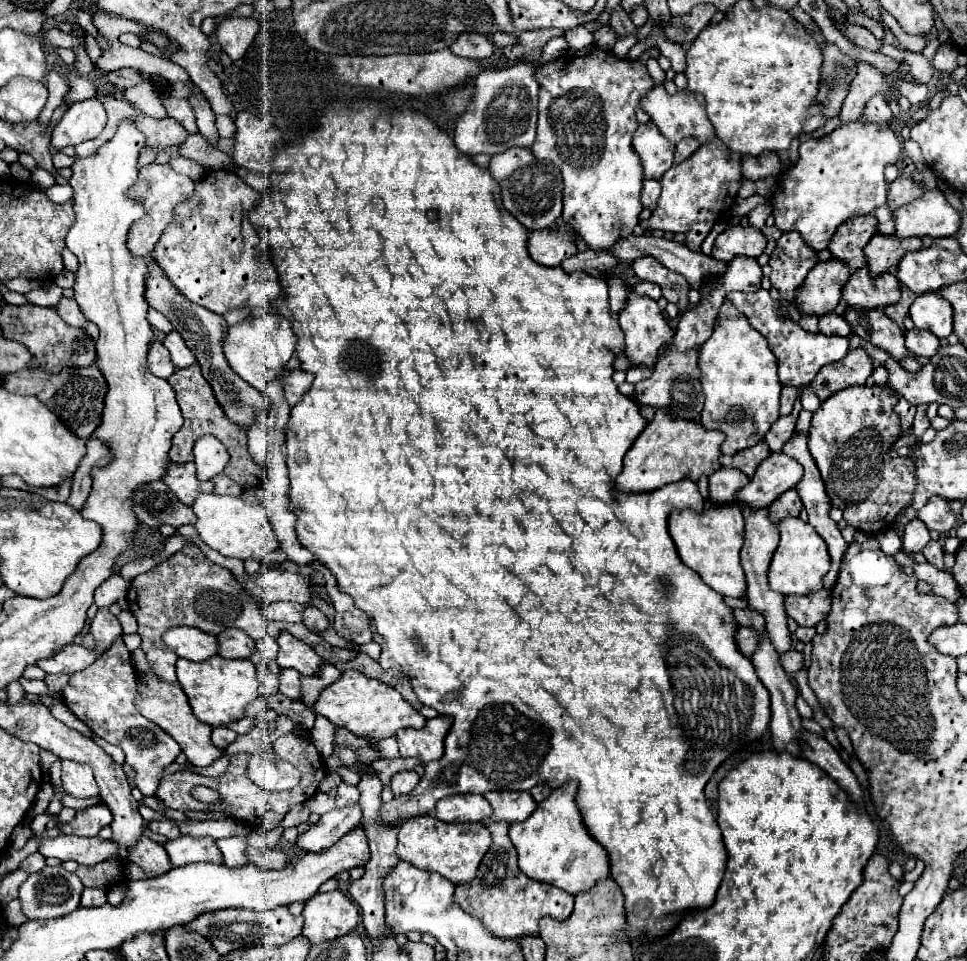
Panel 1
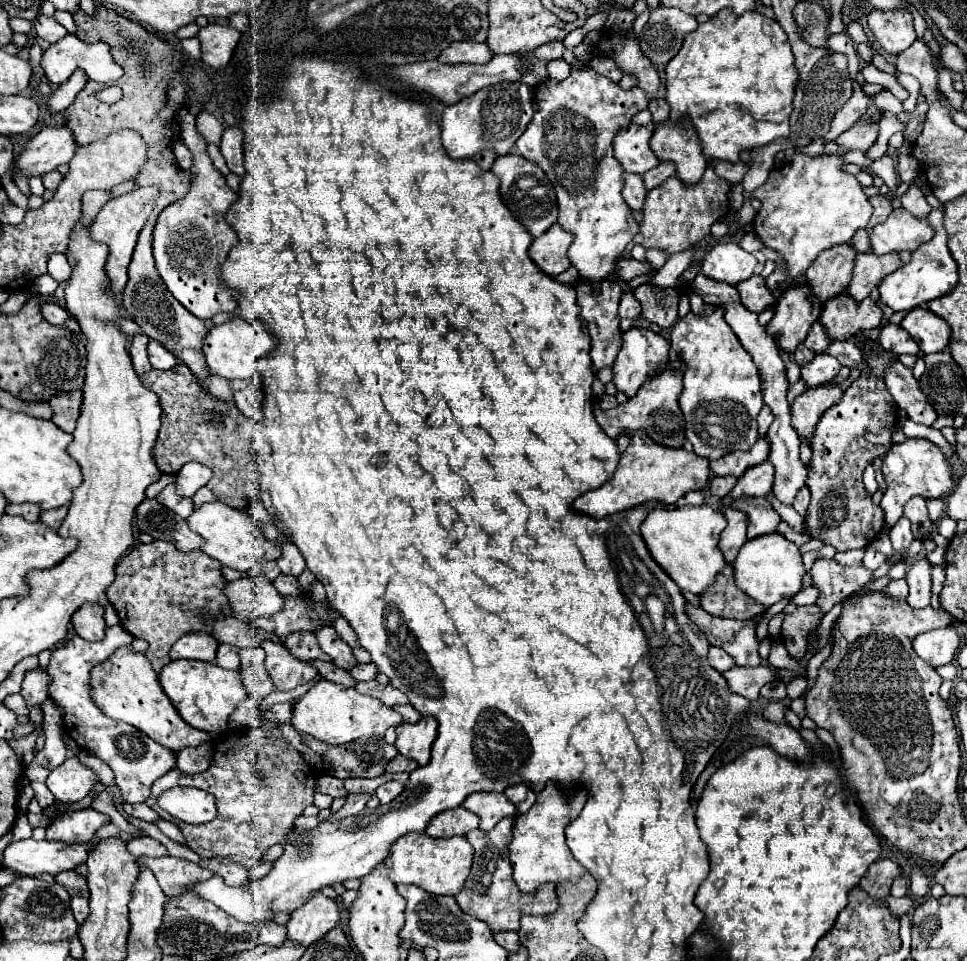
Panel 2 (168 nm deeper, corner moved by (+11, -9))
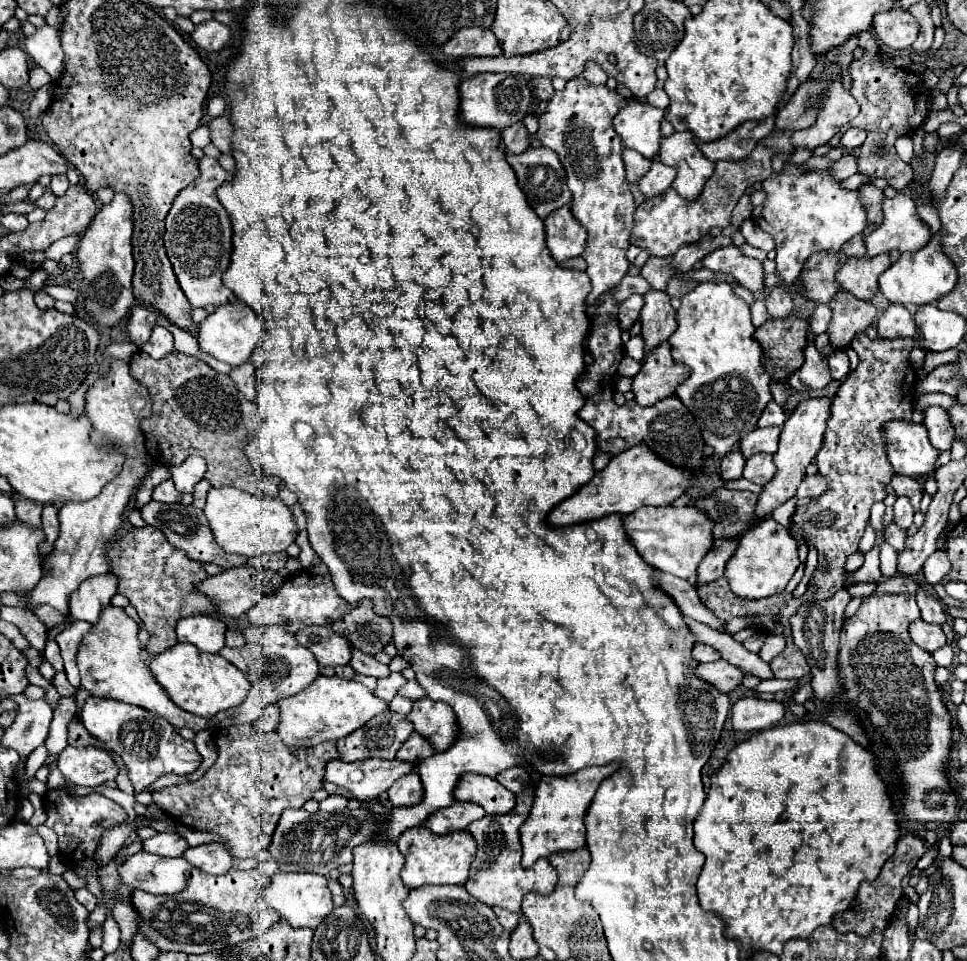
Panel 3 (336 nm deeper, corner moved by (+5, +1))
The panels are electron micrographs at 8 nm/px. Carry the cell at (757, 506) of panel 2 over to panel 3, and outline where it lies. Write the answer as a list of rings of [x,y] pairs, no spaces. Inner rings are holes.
[[[719,487],[705,499],[695,501],[699,509],[705,509],[707,515],[715,521],[713,535],[715,539],[725,537],[741,537],[753,525],[757,525],[755,505],[759,495],[751,491],[735,491]]]

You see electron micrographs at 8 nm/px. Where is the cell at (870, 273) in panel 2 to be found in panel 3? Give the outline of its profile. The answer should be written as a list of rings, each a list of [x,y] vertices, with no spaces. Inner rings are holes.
[[[887,253],[877,257],[849,257],[847,263],[839,269],[837,281],[843,291],[853,293],[855,297],[869,301],[877,291],[877,277],[891,265]]]

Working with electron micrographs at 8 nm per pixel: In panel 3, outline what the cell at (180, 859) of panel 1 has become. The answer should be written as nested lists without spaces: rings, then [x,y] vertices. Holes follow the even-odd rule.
[[[139,851],[119,867],[119,875],[137,889],[155,895],[175,895],[187,887],[187,871],[191,867],[185,857],[159,857]]]

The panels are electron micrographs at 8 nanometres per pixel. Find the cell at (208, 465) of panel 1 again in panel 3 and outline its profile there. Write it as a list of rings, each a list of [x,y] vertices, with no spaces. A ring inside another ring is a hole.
[[[191,455],[181,465],[169,467],[171,479],[179,493],[193,493],[195,485],[203,479],[205,471],[207,471],[207,463],[199,455]]]

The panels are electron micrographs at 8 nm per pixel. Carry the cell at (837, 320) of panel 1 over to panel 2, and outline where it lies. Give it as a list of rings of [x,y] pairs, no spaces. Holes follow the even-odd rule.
[[[815,325],[815,327],[811,327],[811,331],[803,343],[805,343],[805,347],[813,349],[815,353],[821,353],[829,345],[829,339],[827,339],[825,329],[821,325]]]

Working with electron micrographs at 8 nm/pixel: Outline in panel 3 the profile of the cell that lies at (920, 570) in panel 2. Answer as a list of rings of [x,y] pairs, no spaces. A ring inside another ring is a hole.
[[[919,585],[919,589],[917,589],[917,605],[921,609],[921,619],[923,621],[937,623],[937,625],[945,623],[947,617],[945,617],[941,601],[935,595],[931,595],[923,585]]]

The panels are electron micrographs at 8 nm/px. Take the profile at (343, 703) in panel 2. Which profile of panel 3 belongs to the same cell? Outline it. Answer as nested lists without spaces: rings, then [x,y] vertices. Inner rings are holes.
[[[319,675],[307,689],[303,689],[297,695],[285,697],[277,701],[277,707],[281,711],[281,723],[277,727],[279,737],[287,745],[317,745],[321,741],[339,741],[353,733],[355,729],[363,727],[369,719],[383,715],[389,711],[389,703],[383,699],[377,699],[365,685],[343,679],[343,677],[325,677]]]

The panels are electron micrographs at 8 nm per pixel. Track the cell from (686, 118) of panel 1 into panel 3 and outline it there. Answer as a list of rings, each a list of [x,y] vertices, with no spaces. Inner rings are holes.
[[[689,131],[661,137],[659,161],[677,169],[673,187],[685,199],[697,199],[715,167],[715,163],[699,151],[695,135]]]

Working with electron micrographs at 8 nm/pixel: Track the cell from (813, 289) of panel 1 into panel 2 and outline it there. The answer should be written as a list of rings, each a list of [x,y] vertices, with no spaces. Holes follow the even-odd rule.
[[[807,285],[783,291],[775,305],[775,315],[765,327],[785,353],[793,353],[797,345],[805,341],[807,331],[821,315],[821,303],[809,295]]]

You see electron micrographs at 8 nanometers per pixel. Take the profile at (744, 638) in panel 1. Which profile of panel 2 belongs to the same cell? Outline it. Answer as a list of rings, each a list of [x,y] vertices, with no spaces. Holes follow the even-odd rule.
[[[709,647],[707,659],[709,659],[709,665],[713,665],[713,669],[717,669],[717,671],[727,671],[735,665],[735,661],[719,647]]]

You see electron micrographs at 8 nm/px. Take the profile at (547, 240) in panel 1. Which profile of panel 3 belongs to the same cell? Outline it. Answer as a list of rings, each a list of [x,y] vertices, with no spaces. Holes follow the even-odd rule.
[[[561,207],[545,219],[545,235],[547,249],[559,263],[581,255],[587,239],[585,229],[577,223],[577,219],[573,219],[569,207]]]

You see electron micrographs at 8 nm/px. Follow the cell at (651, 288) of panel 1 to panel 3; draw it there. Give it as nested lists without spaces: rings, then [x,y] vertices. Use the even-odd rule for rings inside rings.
[[[631,295],[629,299],[625,299],[619,307],[619,323],[621,329],[629,329],[637,319],[639,319],[639,311],[643,307],[643,297],[641,295]]]

